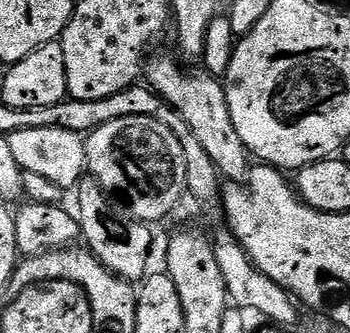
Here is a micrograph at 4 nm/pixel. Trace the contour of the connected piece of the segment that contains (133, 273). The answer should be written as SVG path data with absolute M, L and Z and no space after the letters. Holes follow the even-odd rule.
M82 178L75 189L77 208L75 215L81 221L83 244L93 257L107 270L111 270L123 280L130 282L144 281L149 268L149 251L153 248L154 229L139 220L113 216L109 209L110 197L92 178ZM121 219L121 220L120 220ZM149 268L149 269L148 269Z

